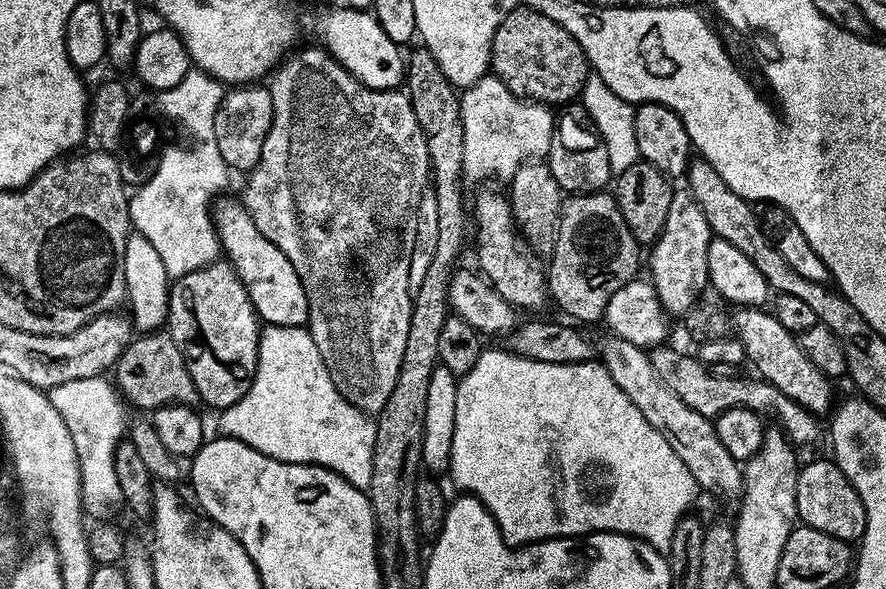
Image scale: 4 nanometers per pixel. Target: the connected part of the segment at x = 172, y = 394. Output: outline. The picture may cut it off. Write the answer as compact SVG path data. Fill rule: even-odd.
M164 330L137 335L117 361L114 375L115 383L129 405L132 403L144 408L147 404L196 406L201 403L200 395L196 393L196 387L190 378L190 370L186 370L186 362L174 338Z

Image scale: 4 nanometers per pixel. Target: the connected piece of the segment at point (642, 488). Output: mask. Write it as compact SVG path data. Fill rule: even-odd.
M481 351L474 370L470 370L458 383L458 402L456 403L456 417L454 418L454 446L450 461L450 477L460 487L461 493L476 496L486 506L486 510L494 518L496 527L500 529L502 538L510 546L534 544L541 540L557 538L579 538L589 532L621 532L624 536L634 536L637 540L644 540L655 552L667 554L674 538L674 530L678 522L689 515L692 503L696 500L698 485L694 474L686 470L686 462L678 458L674 446L670 446L668 439L618 390L614 378L599 362L586 364L555 364L554 362L534 362L513 352Z

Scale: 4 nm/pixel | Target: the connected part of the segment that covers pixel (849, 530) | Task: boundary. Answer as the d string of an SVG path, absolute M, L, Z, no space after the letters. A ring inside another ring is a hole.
M835 459L812 460L799 469L797 474L797 514L801 525L809 524L812 532L830 534L845 542L863 541L864 531L868 525L866 506L862 506L862 498L858 490L842 474Z

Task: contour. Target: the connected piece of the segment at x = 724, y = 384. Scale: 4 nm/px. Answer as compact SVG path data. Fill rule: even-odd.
M657 346L651 349L652 365L658 378L662 378L662 382L666 382L666 386L670 386L670 390L674 390L674 394L678 394L678 398L682 398L682 402L690 406L690 410L698 410L698 414L715 418L731 408L748 408L751 412L759 412L765 417L776 416L775 423L793 445L812 444L819 438L820 428L816 425L817 417L802 406L798 406L798 402L786 398L782 390L778 390L767 380L759 378L746 380L742 374L722 378L695 355L687 356L676 348L668 347Z

